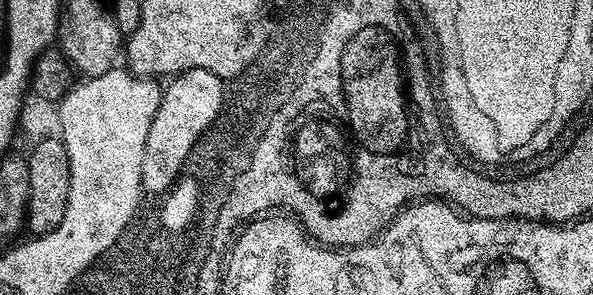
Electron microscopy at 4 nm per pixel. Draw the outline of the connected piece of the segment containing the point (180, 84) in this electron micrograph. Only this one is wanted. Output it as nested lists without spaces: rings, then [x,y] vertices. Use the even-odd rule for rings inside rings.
[[[188,69],[169,82],[161,93],[159,110],[143,145],[141,189],[157,196],[175,185],[194,144],[223,110],[226,97],[225,81],[208,69]]]

